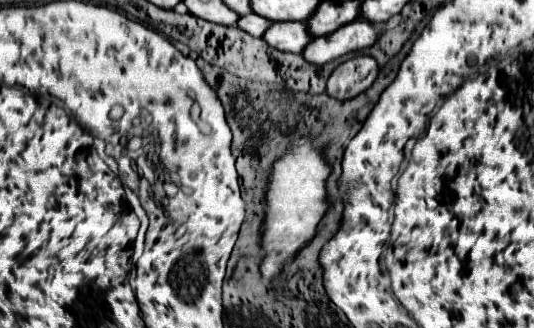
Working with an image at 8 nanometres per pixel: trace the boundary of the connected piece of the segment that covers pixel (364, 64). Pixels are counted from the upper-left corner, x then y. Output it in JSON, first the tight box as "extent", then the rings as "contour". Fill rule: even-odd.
{"extent":[326,55,378,99],"contour":[[[358,55],[340,63],[328,79],[326,93],[336,99],[352,99],[366,91],[378,77],[378,63],[370,55]]]}

